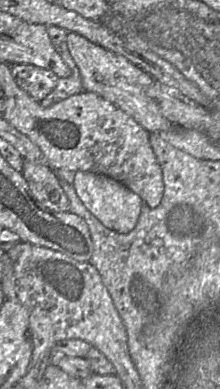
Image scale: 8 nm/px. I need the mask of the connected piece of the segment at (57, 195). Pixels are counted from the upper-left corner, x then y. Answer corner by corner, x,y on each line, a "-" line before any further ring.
24,161
21,171
37,204
53,212
69,212
69,200
59,183
59,178
45,161

